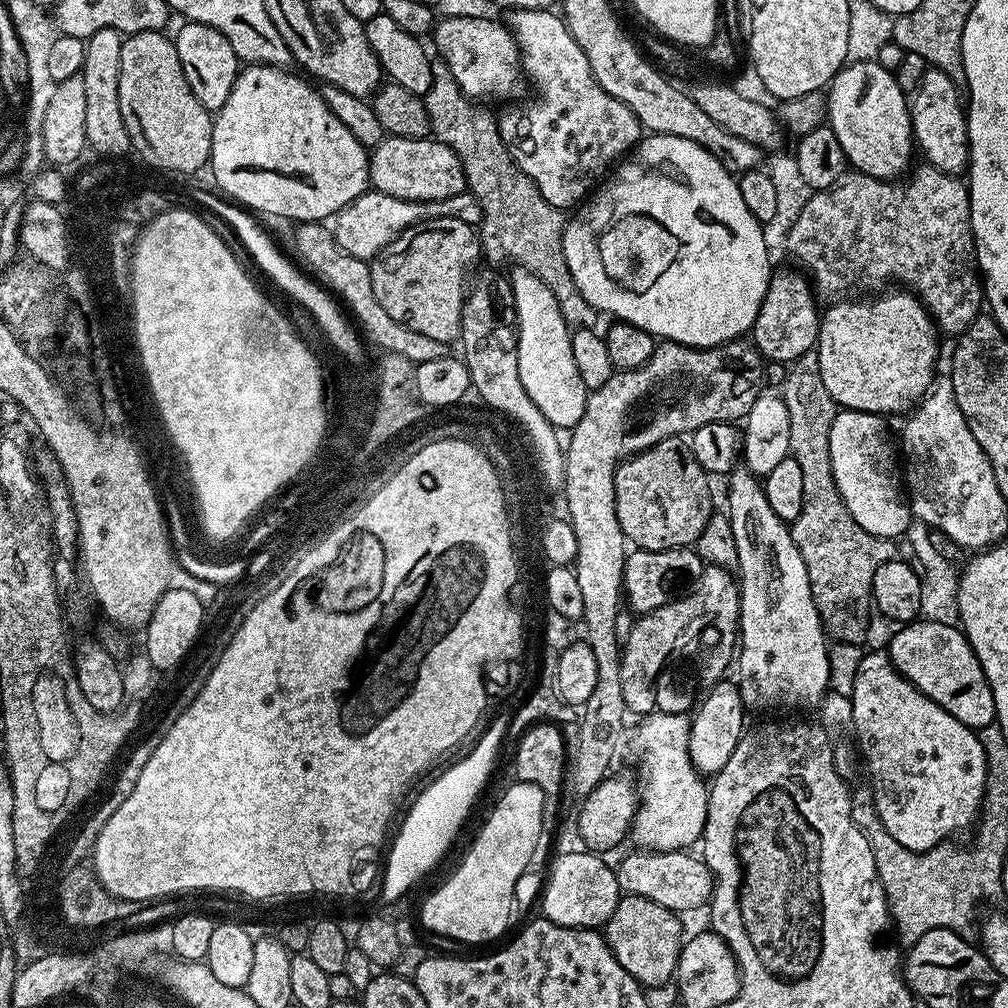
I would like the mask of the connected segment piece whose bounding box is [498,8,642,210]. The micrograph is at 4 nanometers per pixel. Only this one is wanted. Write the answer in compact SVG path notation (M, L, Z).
M514 8L507 13L506 27L516 40L523 75L527 83L529 80L536 87L536 97L526 101L521 108L508 108L499 113L498 123L500 137L512 161L532 179L534 186L538 186L542 198L546 198L550 206L572 210L601 183L605 173L621 157L640 143L642 129L630 106L602 90L590 70L590 62L586 62L586 54L582 54L582 46L574 42L570 30L564 25L563 15L556 13L555 16L554 13L547 8Z

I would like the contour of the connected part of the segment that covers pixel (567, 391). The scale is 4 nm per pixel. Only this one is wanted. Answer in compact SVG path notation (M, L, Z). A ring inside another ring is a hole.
M513 267L512 300L516 303L518 327L518 378L530 394L530 402L546 414L546 418L557 430L571 430L579 422L586 410L589 389L578 374L578 365L574 363L572 332L558 310L558 298L550 294L550 286L530 270Z

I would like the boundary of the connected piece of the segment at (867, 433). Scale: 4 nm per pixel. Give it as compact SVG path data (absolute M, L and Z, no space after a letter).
M860 409L837 411L830 428L831 472L851 517L874 537L896 540L914 522L902 487L902 470L895 443L879 413Z

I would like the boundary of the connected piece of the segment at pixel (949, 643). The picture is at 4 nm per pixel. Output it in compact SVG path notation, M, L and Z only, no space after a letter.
M920 618L897 628L900 629L886 645L888 657L919 692L938 702L942 710L970 729L979 730L995 721L994 694L970 642L957 625L943 625Z

